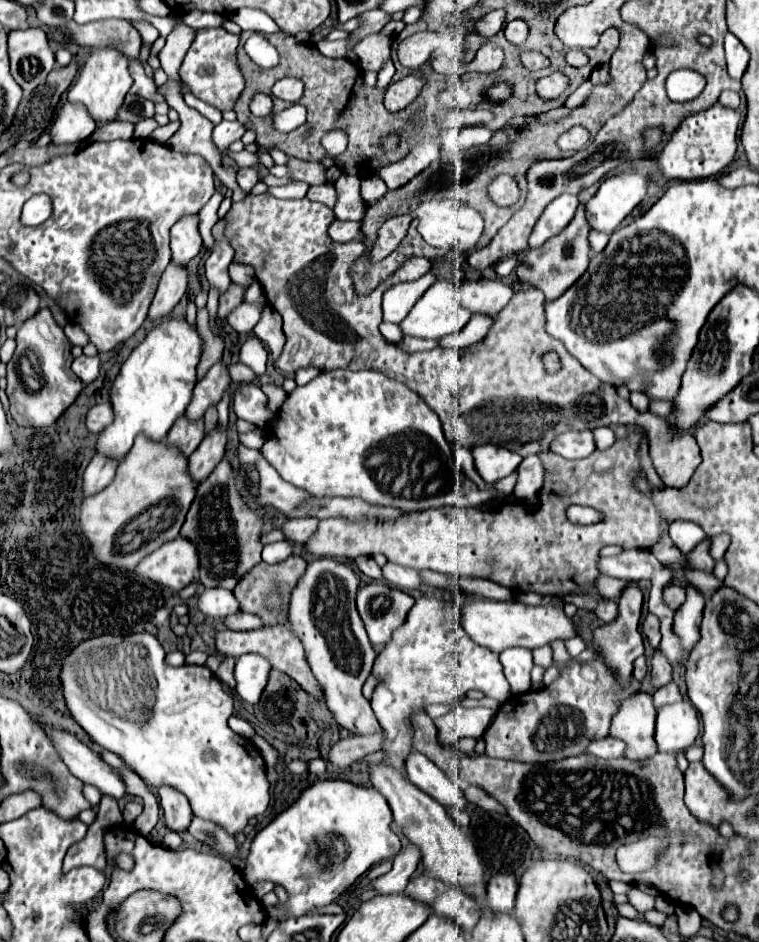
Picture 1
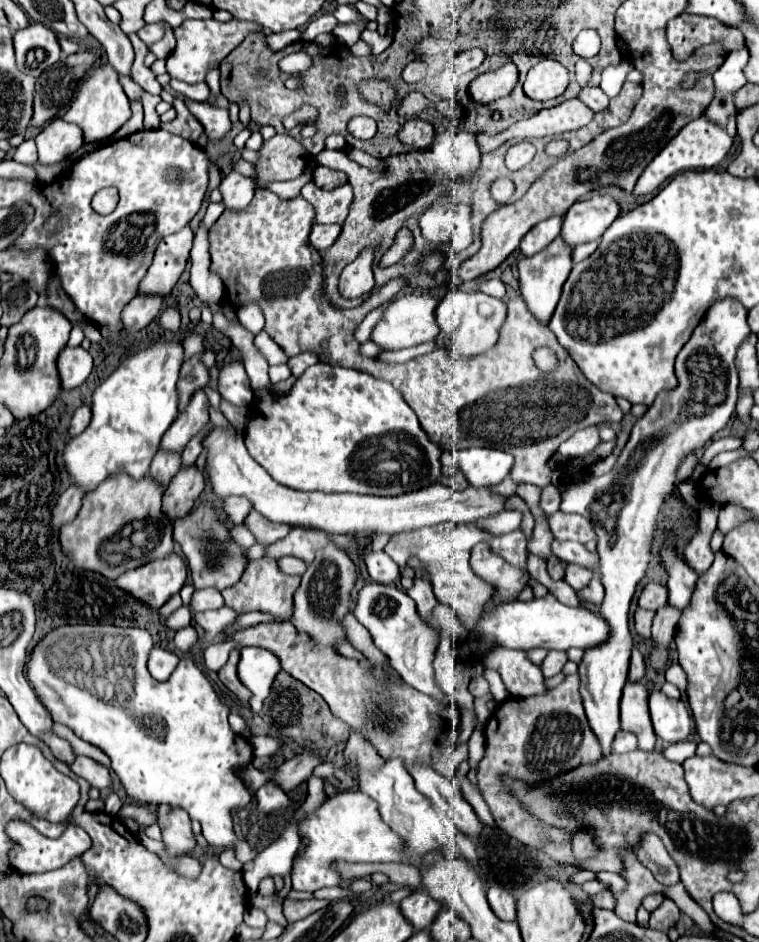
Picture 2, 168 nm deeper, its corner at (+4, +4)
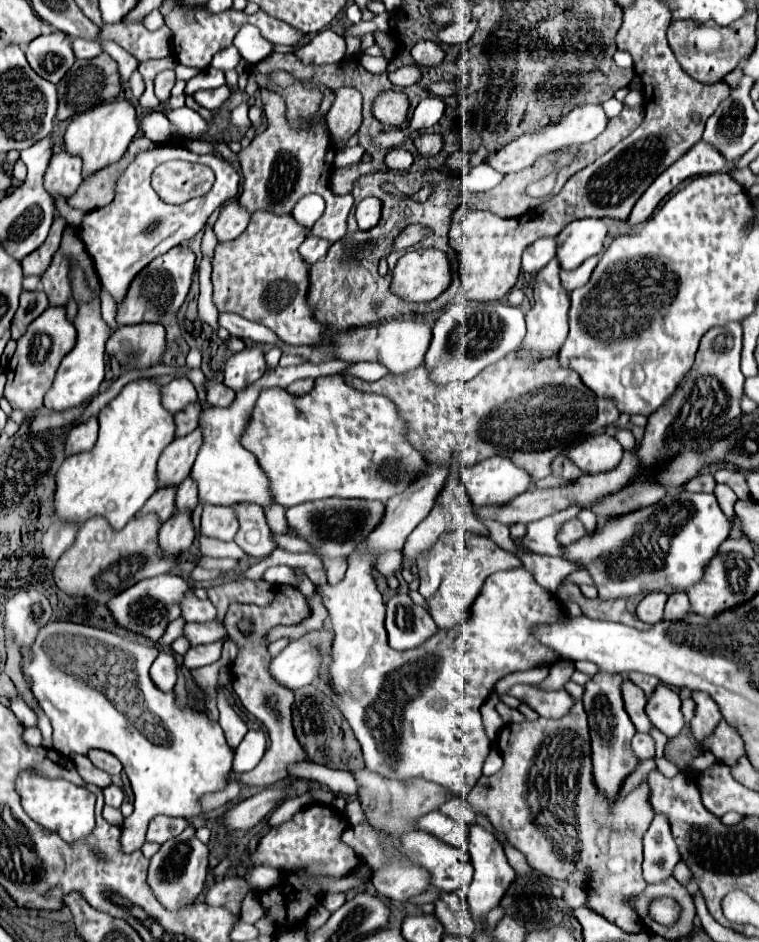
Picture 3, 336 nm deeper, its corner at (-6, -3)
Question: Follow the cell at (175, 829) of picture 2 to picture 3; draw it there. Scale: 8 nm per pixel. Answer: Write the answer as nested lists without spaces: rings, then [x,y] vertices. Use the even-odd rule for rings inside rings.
[[[188,827],[176,839],[166,841],[160,847],[160,851],[150,859],[148,887],[150,891],[154,891],[154,897],[168,911],[178,911],[180,907],[196,901],[196,897],[204,889],[206,875],[208,875],[208,847],[200,843],[200,839],[194,835],[194,827]]]

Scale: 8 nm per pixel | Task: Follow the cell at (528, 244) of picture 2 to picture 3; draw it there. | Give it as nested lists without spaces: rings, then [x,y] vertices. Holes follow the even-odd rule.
[[[538,239],[524,251],[520,269],[524,273],[538,273],[554,257],[556,257],[556,239]]]

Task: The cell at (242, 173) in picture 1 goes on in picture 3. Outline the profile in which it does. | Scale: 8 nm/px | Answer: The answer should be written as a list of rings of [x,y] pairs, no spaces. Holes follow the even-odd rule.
[[[234,199],[226,207],[220,209],[220,217],[214,223],[212,231],[218,239],[218,243],[226,243],[226,241],[236,239],[246,229],[248,221],[250,221],[250,213],[246,209],[242,209],[238,205],[238,201]]]

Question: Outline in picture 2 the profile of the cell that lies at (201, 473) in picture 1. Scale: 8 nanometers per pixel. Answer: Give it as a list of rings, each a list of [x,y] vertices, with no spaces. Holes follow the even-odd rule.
[[[192,464],[188,468],[182,468],[174,478],[172,484],[168,484],[164,492],[164,512],[174,520],[178,516],[184,516],[190,512],[194,502],[204,490],[204,474],[202,470]]]

